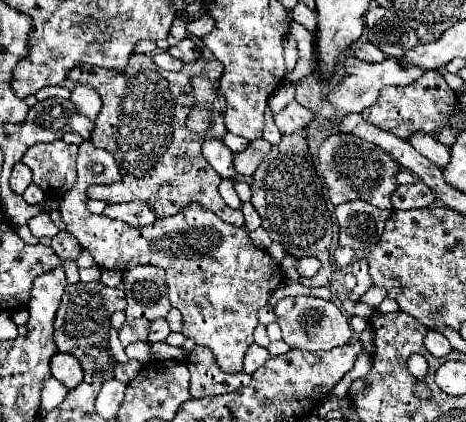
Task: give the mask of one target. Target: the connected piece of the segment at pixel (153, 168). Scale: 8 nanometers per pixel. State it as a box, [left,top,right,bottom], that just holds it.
[67,33,245,226]

